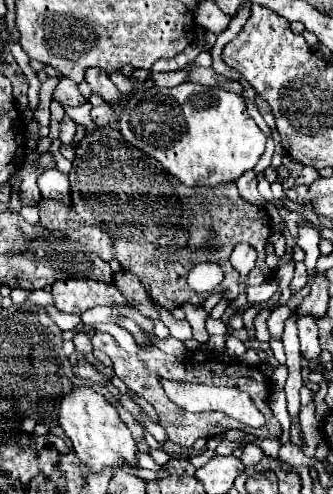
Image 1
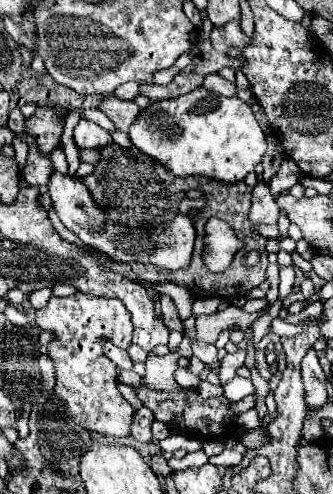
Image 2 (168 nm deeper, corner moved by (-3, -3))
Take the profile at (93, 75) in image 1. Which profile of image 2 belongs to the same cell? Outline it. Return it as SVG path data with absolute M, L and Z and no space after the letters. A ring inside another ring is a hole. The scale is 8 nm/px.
M107 96L107 98L101 102L99 110L103 110L103 112L111 118L111 122L115 124L115 128L121 130L121 132L125 132L125 134L129 132L131 124L135 122L135 116L139 114L139 106L137 106L137 104L117 100L115 96Z

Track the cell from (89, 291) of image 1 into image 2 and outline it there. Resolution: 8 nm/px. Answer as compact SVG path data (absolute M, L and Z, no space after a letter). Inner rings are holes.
M83 292L69 298L51 296L45 308L35 310L35 324L41 330L53 334L53 340L47 344L47 354L55 364L55 394L65 402L65 416L69 416L71 420L75 420L75 424L89 432L99 432L111 438L125 438L129 434L135 410L117 390L117 366L105 356L101 346L101 340L109 340L121 350L129 348L133 336L133 322L127 308L123 308L123 302L115 298L97 298Z

